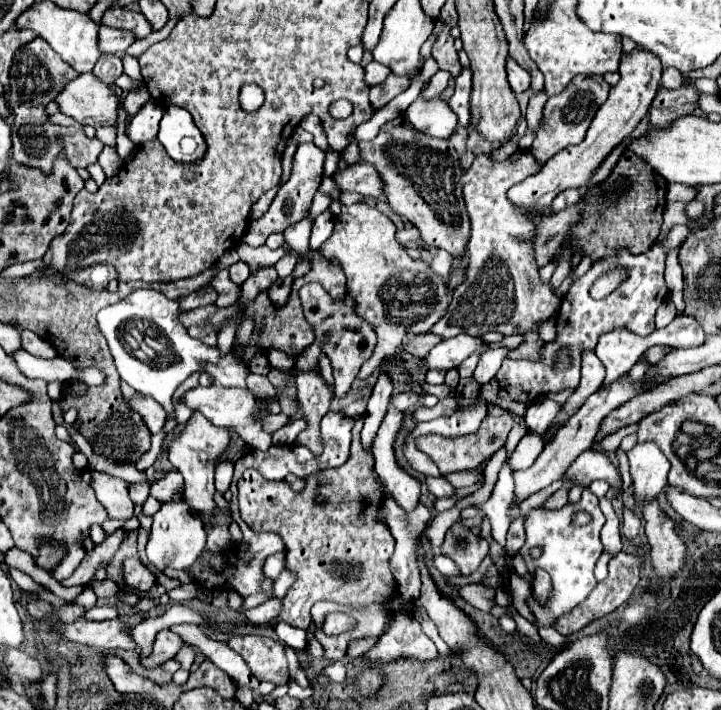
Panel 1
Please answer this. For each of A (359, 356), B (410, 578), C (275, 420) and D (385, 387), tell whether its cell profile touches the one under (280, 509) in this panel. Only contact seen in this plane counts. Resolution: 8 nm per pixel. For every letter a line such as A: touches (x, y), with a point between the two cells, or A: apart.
A: apart
B: touches (392, 552)
C: apart
D: touches (360, 437)

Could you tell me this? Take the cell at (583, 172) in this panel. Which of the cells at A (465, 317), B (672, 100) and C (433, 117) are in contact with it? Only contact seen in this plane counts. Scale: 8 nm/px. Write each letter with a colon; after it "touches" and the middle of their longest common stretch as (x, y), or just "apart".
A: touches (523, 206)
B: touches (652, 100)
C: apart

